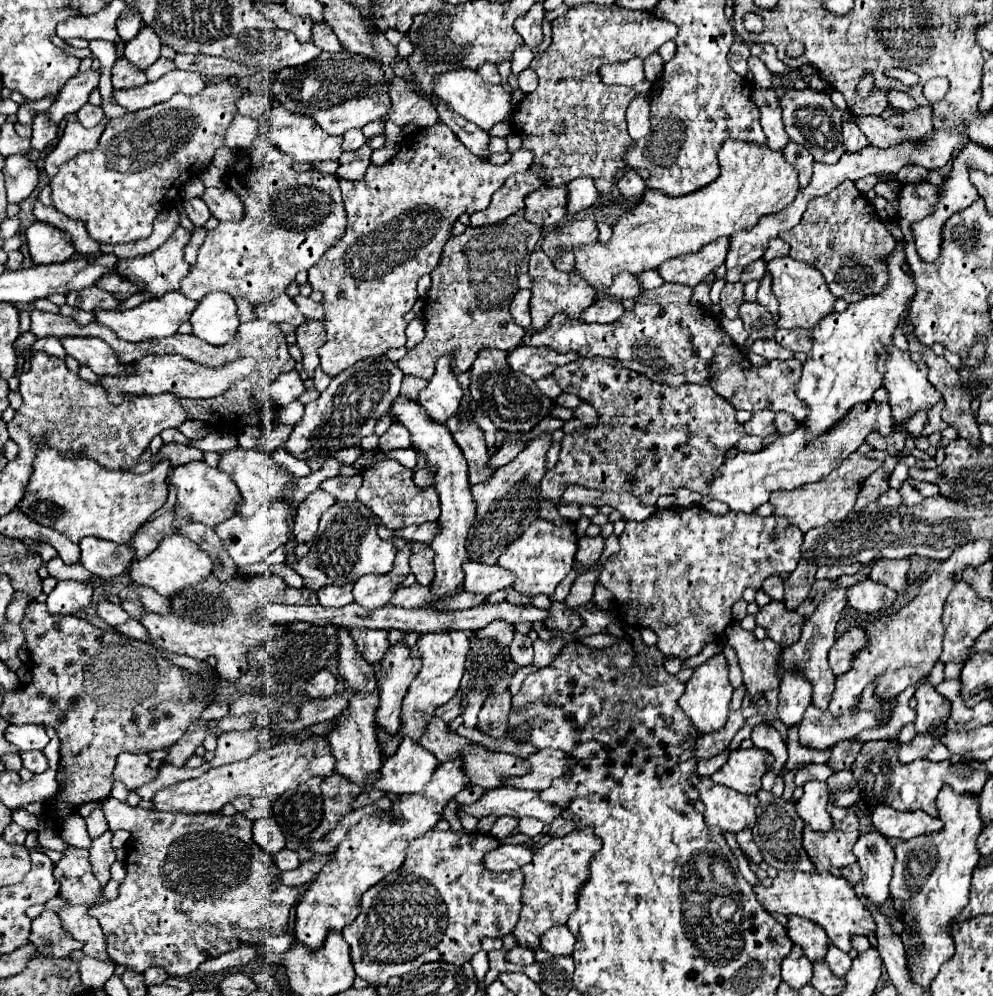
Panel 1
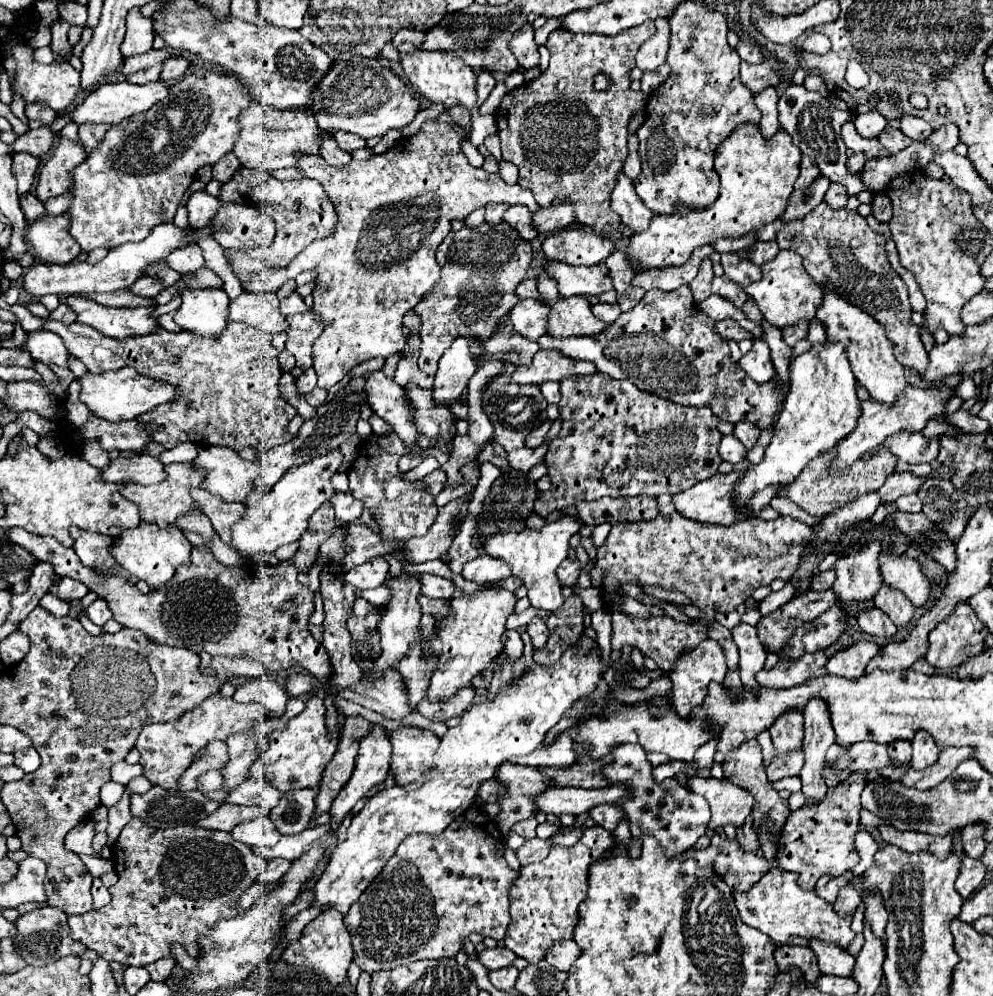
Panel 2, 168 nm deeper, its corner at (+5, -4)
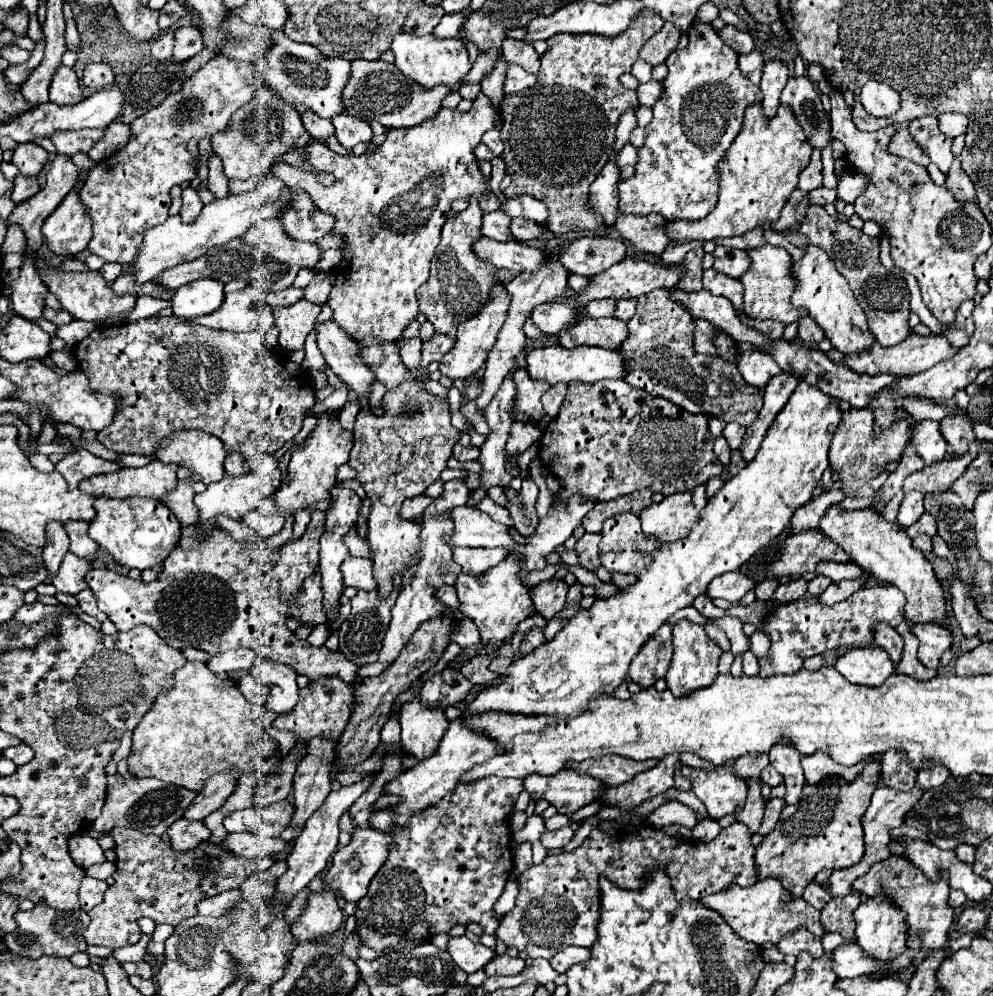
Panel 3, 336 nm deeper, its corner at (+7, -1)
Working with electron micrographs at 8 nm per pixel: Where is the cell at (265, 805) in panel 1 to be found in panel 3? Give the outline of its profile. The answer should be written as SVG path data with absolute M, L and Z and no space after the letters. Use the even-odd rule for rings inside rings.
M183 817L167 829L167 835L175 851L187 851L193 849L197 843L209 839L211 831L205 827L203 821L185 821Z

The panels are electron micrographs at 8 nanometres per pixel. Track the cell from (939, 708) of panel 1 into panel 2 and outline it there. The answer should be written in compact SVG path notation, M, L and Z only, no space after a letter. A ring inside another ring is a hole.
M917 732L913 740L913 760L911 766L915 770L923 770L927 766L933 766L937 762L939 748L935 748L935 740L927 736L927 732Z

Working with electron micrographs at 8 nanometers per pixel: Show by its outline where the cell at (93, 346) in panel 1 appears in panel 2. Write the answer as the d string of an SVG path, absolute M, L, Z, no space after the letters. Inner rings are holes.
M47 330L29 332L21 350L27 350L31 354L31 360L35 362L57 364L61 368L67 368L67 348L61 336L53 332L47 332Z

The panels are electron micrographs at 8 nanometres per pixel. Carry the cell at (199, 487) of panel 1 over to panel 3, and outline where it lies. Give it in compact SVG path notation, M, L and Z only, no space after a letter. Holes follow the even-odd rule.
M155 459L153 463L145 465L145 467L137 467L137 469L119 469L115 473L105 473L105 475L95 475L89 477L85 481L79 483L79 489L83 493L89 493L93 497L109 497L109 499L131 499L131 497L149 497L149 499L157 499L163 501L177 485L177 467L175 465L167 465L161 463L159 459Z

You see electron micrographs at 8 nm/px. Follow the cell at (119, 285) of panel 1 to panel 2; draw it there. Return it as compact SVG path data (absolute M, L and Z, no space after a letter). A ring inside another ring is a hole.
M143 276L129 290L135 292L135 294L139 294L139 296L155 298L163 290L163 282L159 278L155 278L155 276Z

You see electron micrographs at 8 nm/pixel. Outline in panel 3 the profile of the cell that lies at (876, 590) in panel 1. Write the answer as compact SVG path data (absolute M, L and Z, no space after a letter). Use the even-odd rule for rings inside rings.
M885 623L877 625L875 645L881 647L881 649L885 649L885 651L891 655L893 663L897 665L897 661L899 661L899 657L901 657L901 649L903 649L903 639L901 639L901 635L899 635L893 627L889 627L889 625L885 625Z

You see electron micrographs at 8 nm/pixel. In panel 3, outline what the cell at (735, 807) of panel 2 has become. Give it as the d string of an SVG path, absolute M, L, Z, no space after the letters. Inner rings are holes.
M731 765L719 769L689 769L689 777L695 795L701 799L711 819L733 815L745 805L749 787L733 775Z

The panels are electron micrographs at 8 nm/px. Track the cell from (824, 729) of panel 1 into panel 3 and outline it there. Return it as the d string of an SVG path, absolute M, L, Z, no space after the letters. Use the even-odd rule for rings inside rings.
M769 765L769 767L765 767L765 769L761 771L761 781L767 783L767 785L771 785L771 787L783 783L783 781L781 781L781 775L773 769L773 765Z

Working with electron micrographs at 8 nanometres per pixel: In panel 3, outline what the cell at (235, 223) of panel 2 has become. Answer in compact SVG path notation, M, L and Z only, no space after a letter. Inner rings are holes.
M269 219L261 225L251 227L245 235L241 235L241 241L265 251L279 263L299 265L307 269L313 269L323 253L315 243L301 243L289 239L277 219Z

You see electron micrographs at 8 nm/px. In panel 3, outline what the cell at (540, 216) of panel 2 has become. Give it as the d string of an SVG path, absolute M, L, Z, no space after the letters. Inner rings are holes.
M513 219L511 221L511 233L517 241L531 241L537 239L545 229L541 229L541 225L533 225L533 221L521 221L521 219Z

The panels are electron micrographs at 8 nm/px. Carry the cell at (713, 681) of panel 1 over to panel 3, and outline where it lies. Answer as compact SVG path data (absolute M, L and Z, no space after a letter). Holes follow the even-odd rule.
M691 621L675 623L673 625L673 659L671 659L671 667L665 675L667 689L675 697L685 697L697 689L711 685L717 677L717 663L719 663L721 653L723 651L717 647L717 643L713 639L707 637L707 633L701 625L695 625Z

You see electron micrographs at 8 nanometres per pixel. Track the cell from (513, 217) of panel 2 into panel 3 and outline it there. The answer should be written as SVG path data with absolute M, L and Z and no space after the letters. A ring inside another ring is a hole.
M493 211L483 215L481 233L495 241L513 241L513 233L509 233L509 217L503 211Z

